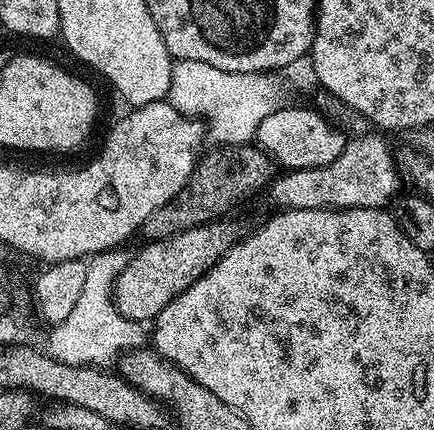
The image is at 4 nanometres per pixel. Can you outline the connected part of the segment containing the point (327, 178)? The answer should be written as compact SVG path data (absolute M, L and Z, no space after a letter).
M360 133L349 138L339 157L326 166L293 168L283 172L284 175L279 174L268 188L268 196L283 210L387 206L401 192L402 175L384 137L370 134Z

